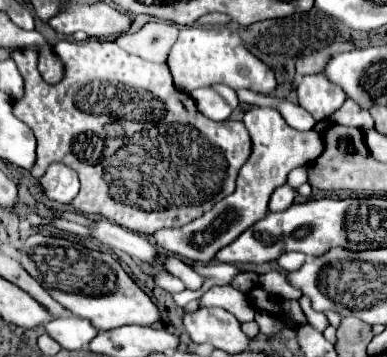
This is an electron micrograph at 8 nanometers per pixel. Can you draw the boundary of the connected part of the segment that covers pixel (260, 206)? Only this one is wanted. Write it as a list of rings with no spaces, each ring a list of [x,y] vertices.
[[[256,106],[244,115],[242,121],[251,135],[251,155],[239,171],[235,193],[217,201],[211,211],[207,211],[205,215],[193,219],[183,227],[155,231],[151,237],[155,239],[155,245],[161,247],[163,251],[181,255],[189,261],[201,261],[201,263],[213,261],[219,249],[233,243],[247,227],[251,227],[267,213],[267,203],[271,193],[287,181],[289,171],[299,165],[313,163],[325,149],[323,139],[317,137],[315,131],[307,133],[293,131],[277,109]]]

